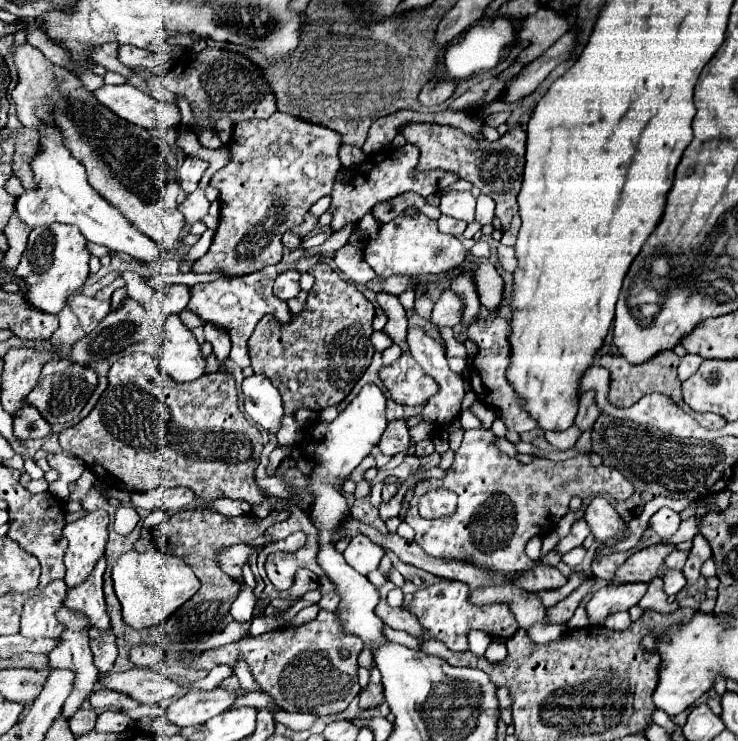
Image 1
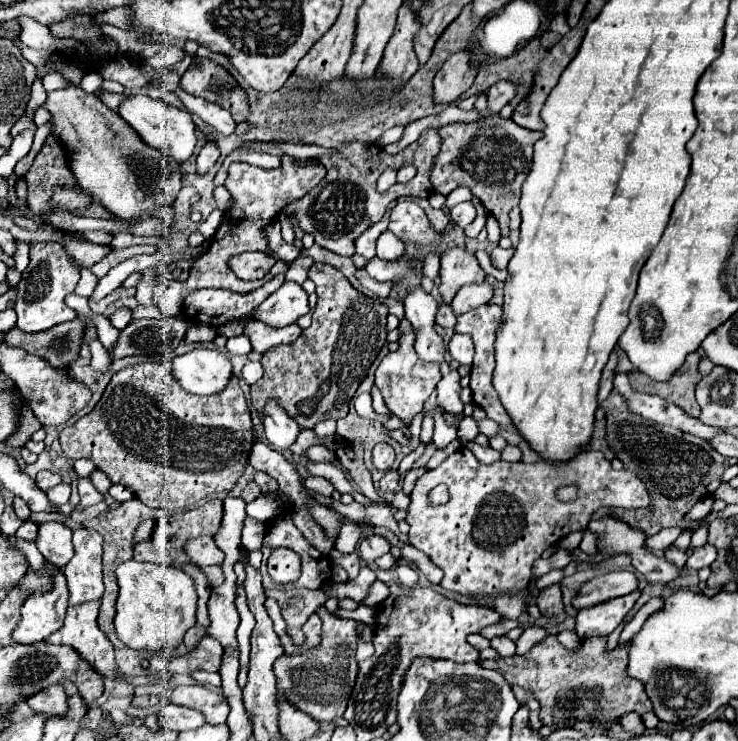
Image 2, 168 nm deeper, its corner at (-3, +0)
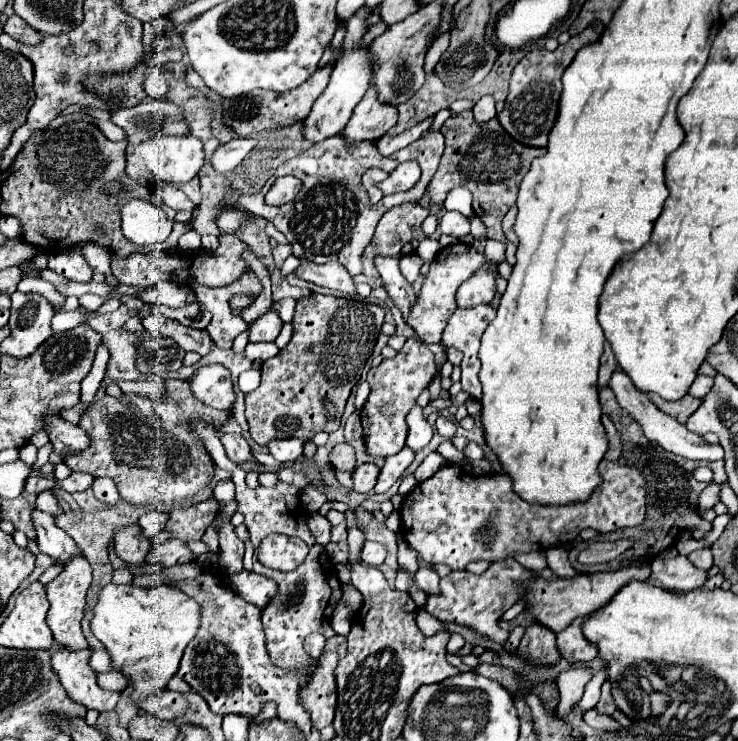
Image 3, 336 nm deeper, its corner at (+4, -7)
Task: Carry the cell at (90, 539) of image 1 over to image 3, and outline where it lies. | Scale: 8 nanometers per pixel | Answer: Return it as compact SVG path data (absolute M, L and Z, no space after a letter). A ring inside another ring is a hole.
M78 556L78 560L70 560L64 570L46 584L46 596L48 596L48 614L46 614L46 624L52 630L54 636L54 644L62 646L66 650L84 650L88 646L88 642L82 636L80 630L80 620L84 614L84 604L86 604L86 592L90 588L92 582L92 570L90 564L84 560L84 556Z

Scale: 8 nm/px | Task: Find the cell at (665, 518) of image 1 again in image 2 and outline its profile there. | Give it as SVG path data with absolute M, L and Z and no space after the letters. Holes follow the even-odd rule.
M709 497L709 499L703 499L703 501L695 503L695 505L693 505L693 509L685 515L685 521L687 521L687 519L691 519L691 521L699 521L699 519L703 519L703 517L711 511L711 503L713 503L713 497Z

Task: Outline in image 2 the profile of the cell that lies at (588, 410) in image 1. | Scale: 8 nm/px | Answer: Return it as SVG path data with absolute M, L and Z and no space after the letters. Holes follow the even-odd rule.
M613 351L605 369L603 369L603 375L601 375L601 383L599 383L599 393L597 393L597 401L603 403L607 399L607 395L611 393L613 389L613 375L615 375L615 365L617 365L617 353Z

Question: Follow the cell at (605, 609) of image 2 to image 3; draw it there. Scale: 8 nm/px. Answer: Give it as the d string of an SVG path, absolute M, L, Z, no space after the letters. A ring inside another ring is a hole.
M576 618L564 632L556 636L556 648L562 658L566 658L570 664L586 664L596 658L596 648L584 640L582 634L582 622L584 618Z

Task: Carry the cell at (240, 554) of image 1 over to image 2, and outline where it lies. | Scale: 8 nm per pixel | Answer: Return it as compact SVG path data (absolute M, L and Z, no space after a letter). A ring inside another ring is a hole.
M197 537L187 541L187 555L191 561L199 567L203 565L221 565L223 563L223 551L215 545L213 537Z

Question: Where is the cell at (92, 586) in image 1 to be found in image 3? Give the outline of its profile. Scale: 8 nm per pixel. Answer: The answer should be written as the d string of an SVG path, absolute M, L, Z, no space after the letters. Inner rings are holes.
M90 648L80 652L56 652L52 650L52 670L58 674L62 688L68 698L76 704L82 704L88 710L110 712L120 692L102 690L96 682L96 672L88 664Z

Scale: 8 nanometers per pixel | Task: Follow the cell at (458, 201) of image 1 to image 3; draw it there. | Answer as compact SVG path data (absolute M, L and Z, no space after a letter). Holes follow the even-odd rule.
M446 212L440 220L440 230L442 230L442 234L462 238L462 236L470 234L470 220L466 216L462 216L460 212Z

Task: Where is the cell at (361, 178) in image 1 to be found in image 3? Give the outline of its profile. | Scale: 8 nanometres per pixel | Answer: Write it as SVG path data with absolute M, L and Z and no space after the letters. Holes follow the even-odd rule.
M440 131L428 132L414 144L394 152L390 158L380 156L380 152L372 146L372 142L360 142L348 146L342 136L332 136L320 144L310 146L304 154L284 162L284 176L296 176L302 180L302 190L296 196L296 200L276 208L276 206L266 206L264 196L266 188L258 194L239 195L231 192L228 196L231 204L236 204L240 208L246 208L248 212L262 216L270 220L292 244L294 256L306 258L314 264L326 264L326 262L342 262L342 266L350 272L350 276L362 274L362 254L366 246L370 244L376 224L382 218L386 210L390 210L396 204L408 202L408 200L420 200L426 186L430 184L432 176L436 174L438 162L444 150L444 136ZM406 160L416 160L422 168L422 178L412 188L412 192L404 194L394 194L394 196L384 196L378 204L370 204L366 190L360 184L362 174L368 168L382 168L382 170L394 170L400 162Z

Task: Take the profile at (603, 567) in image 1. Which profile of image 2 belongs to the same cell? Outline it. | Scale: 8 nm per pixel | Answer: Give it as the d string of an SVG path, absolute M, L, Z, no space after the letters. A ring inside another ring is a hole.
M587 531L587 533L585 533L585 537L583 537L583 541L581 541L579 549L581 549L581 551L585 551L589 557L595 557L595 555L597 555L597 549L595 549L595 535L593 535L591 531Z

